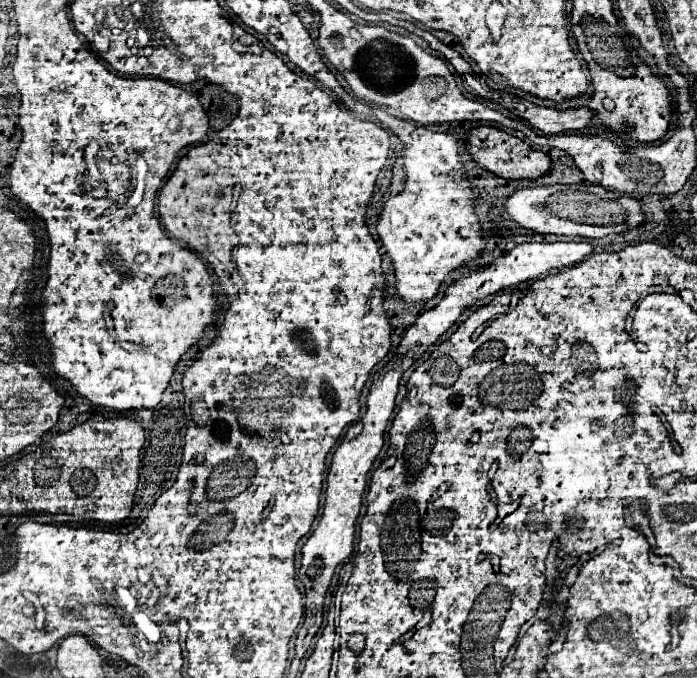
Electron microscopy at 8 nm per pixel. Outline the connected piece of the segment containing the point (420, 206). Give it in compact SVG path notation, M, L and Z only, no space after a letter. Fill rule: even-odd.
M393 121L391 127L397 129L397 137L405 143L403 157L405 157L407 183L405 183L405 189L397 197L385 203L383 215L379 217L379 223L377 223L377 233L395 265L397 295L405 299L407 303L417 303L417 301L433 299L439 293L439 287L447 281L451 271L481 257L485 253L485 239L483 239L481 223L475 215L477 197L471 191L471 183L465 175L463 159L459 157L459 141L453 135L437 133L423 125L415 125L413 121L401 121L401 125Z

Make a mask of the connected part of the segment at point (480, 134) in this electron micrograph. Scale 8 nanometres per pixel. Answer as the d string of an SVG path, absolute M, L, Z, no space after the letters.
M475 127L471 129L471 137L467 139L467 151L473 155L473 159L477 159L477 163L495 173L497 177L503 179L539 179L543 175L547 175L551 171L551 157L543 151L535 151L533 147L529 147L525 141L503 133L495 127Z

